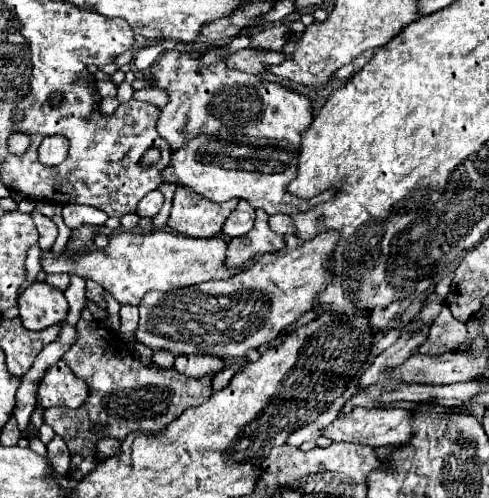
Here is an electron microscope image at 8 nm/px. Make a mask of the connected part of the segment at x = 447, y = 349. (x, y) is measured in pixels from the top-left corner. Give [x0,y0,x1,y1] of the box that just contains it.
[420,305,466,355]

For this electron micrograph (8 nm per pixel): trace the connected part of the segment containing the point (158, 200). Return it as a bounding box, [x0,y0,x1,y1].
[136,191,164,217]

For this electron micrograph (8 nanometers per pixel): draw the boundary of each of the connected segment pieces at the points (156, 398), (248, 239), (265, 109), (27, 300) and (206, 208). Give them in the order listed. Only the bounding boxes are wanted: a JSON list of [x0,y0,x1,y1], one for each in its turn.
[[42,319,212,481],[224,211,284,269],[150,51,312,151],[18,283,68,331],[168,189,236,237]]

